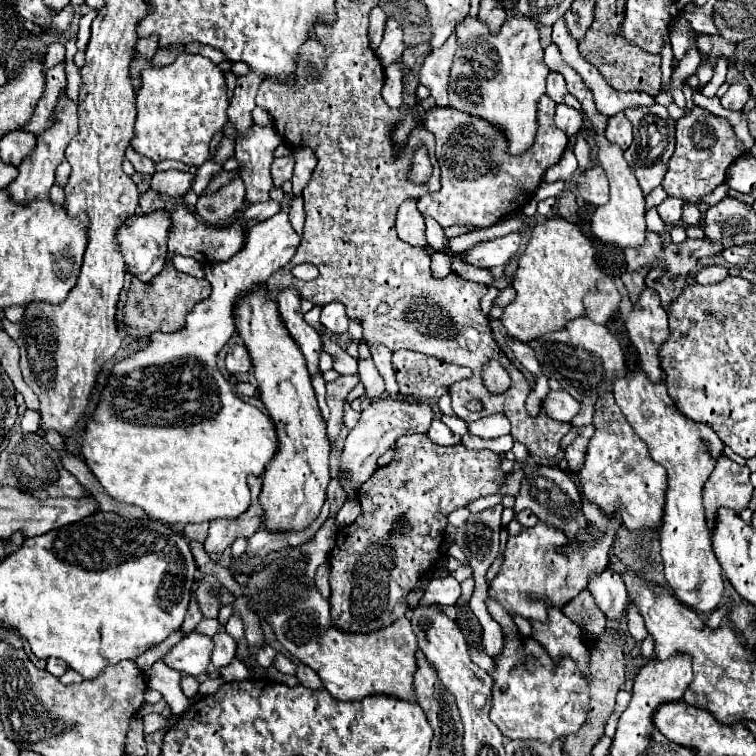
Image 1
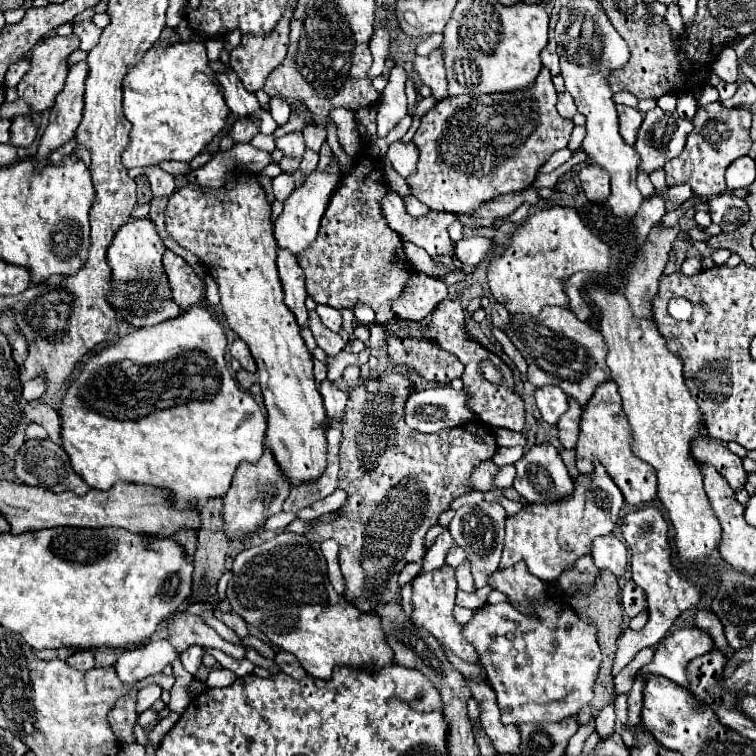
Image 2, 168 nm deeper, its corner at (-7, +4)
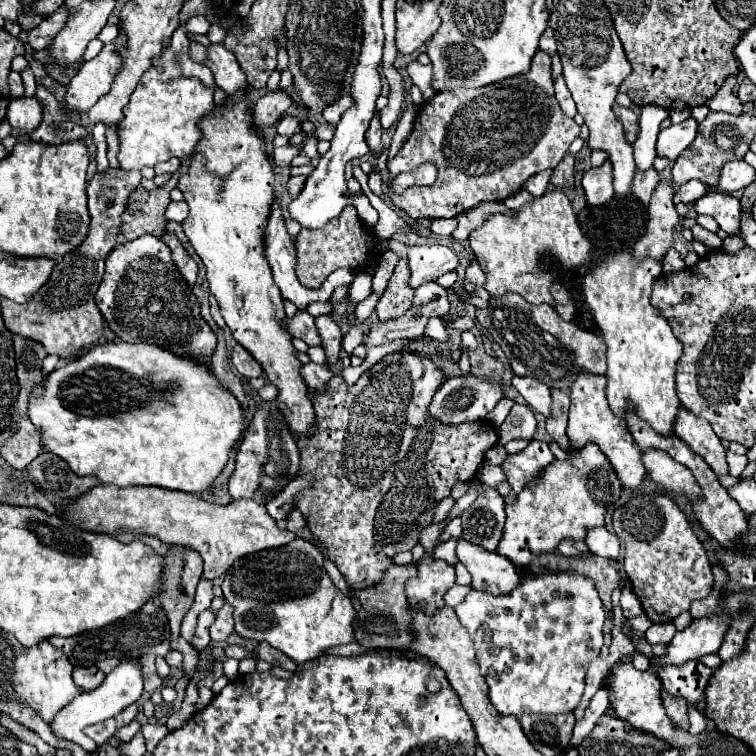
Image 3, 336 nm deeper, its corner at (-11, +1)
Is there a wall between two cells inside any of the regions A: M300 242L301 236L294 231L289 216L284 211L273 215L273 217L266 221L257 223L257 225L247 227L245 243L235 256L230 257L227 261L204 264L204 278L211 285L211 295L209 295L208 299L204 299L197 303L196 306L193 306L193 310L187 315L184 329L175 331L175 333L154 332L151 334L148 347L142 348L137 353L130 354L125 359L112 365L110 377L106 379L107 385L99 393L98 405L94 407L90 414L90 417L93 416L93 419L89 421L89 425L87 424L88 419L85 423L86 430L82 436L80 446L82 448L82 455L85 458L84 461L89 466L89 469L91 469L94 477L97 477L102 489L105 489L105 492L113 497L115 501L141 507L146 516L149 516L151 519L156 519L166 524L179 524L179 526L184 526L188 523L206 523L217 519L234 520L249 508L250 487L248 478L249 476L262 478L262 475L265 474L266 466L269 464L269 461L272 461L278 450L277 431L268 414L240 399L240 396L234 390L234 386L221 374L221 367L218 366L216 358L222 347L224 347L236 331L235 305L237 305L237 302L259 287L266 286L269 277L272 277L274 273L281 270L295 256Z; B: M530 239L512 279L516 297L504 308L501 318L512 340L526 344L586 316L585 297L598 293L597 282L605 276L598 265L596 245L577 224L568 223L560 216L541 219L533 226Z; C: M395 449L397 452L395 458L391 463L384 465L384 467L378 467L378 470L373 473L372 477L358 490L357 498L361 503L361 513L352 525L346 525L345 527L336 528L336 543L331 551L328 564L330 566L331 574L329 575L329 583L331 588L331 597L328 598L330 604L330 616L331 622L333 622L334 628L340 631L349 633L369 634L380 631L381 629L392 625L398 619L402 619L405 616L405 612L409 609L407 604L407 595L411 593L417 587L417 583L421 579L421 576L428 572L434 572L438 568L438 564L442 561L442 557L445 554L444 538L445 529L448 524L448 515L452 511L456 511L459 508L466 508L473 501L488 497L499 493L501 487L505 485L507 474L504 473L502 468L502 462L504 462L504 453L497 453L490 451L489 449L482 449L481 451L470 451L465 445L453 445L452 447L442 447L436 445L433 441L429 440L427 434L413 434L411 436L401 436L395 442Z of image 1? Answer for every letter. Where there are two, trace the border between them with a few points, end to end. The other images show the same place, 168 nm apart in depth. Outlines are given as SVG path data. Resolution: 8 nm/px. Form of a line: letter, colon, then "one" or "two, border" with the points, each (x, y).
A: one
B: one
C: one

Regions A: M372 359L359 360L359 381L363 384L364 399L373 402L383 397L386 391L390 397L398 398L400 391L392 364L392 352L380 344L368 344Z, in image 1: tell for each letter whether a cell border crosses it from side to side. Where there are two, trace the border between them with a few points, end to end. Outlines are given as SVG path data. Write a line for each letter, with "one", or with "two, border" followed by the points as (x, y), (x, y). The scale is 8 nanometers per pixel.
A: two, border (372, 358), (373, 364), (383, 380), (385, 390)

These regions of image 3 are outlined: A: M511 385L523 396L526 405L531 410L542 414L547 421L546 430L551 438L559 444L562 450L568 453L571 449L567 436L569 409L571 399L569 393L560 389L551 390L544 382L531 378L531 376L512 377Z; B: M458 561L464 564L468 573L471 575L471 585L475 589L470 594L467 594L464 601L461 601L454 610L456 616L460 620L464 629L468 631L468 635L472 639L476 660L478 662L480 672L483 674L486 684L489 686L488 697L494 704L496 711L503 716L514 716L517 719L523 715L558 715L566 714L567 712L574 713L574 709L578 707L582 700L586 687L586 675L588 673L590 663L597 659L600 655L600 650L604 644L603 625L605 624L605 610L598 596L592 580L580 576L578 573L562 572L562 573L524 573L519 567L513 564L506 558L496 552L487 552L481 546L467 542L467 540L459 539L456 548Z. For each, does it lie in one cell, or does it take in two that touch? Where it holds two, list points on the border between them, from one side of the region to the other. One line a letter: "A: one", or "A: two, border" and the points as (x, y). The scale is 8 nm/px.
A: two, border (551, 390), (551, 413), (548, 418)
B: two, border (523, 574), (519, 585), (506, 594), (493, 595), (475, 590)

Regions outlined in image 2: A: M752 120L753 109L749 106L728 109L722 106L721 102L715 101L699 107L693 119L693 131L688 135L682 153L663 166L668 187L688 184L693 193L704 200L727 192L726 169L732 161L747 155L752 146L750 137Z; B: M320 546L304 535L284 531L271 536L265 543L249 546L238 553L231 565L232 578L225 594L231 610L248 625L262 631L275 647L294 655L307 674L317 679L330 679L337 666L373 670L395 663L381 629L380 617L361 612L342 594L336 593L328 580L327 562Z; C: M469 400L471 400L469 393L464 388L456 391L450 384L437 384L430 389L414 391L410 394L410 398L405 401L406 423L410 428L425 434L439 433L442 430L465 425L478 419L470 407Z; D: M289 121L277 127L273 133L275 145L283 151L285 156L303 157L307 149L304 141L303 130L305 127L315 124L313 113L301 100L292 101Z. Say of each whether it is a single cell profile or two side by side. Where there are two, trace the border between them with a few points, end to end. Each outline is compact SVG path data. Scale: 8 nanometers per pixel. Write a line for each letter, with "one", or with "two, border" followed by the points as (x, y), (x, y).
A: one
B: one
C: one
D: two, border (302, 131), (293, 130), (275, 138)

